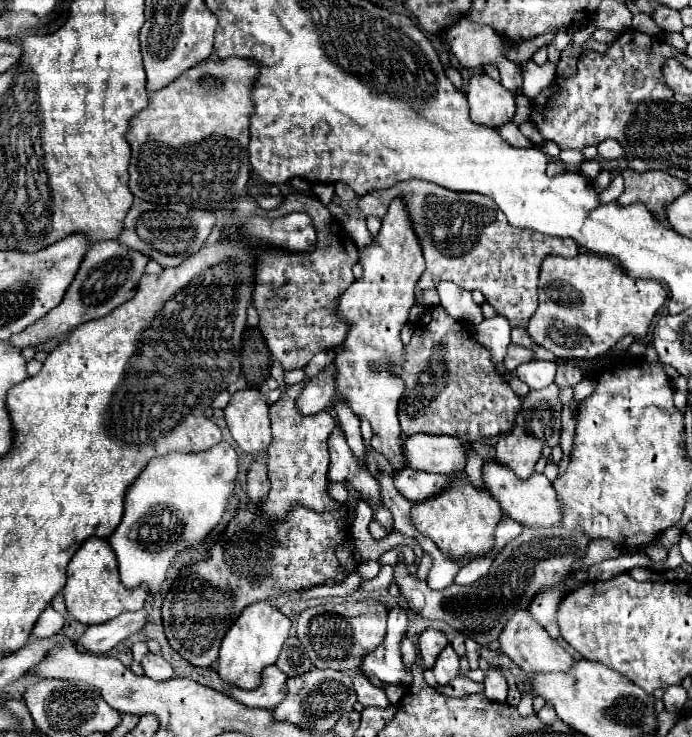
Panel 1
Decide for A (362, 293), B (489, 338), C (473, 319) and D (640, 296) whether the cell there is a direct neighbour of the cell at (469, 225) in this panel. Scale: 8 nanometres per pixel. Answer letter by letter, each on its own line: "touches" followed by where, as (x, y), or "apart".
A: touches (413, 230)
B: touches (506, 319)
C: touches (455, 284)
D: touches (538, 279)

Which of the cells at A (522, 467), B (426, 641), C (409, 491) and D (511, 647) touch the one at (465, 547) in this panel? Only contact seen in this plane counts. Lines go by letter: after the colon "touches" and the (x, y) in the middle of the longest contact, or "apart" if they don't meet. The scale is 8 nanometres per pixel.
A: apart
B: apart
C: touches (435, 495)
D: apart

